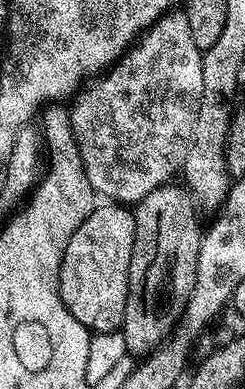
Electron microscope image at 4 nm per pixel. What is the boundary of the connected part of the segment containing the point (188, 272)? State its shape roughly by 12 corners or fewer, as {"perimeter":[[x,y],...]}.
{"perimeter":[[160,185],[135,206],[122,332],[168,340],[194,291],[196,197]]}

